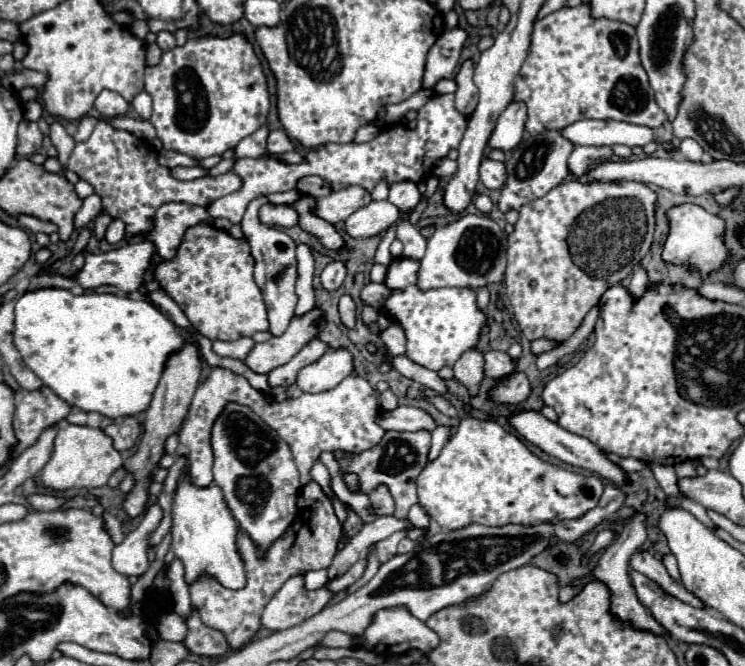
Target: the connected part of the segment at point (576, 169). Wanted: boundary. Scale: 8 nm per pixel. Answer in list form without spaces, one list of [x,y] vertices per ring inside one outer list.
[[[574,147],[572,155],[568,157],[568,169],[574,177],[580,177],[598,161],[606,161],[610,157],[612,157],[610,147]]]

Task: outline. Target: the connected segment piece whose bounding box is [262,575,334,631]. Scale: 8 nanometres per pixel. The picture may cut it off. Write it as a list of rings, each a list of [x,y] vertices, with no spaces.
[[[294,575],[266,605],[262,625],[272,631],[296,627],[320,613],[332,597],[334,593],[328,589],[328,583],[320,589],[310,591],[304,587],[304,575]]]

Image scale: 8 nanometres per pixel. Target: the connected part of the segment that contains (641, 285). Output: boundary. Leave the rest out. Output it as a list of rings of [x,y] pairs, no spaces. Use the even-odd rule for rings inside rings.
[[[636,267],[628,291],[630,291],[634,297],[640,297],[640,295],[644,293],[646,285],[648,285],[648,273],[646,273],[646,269],[644,269],[644,267]]]

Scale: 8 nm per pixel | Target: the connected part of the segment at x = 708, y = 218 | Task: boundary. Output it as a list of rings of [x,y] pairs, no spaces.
[[[680,205],[668,211],[670,219],[670,235],[664,245],[664,261],[666,263],[690,263],[694,269],[700,269],[704,277],[712,277],[720,271],[728,253],[722,243],[724,221],[698,205]]]

